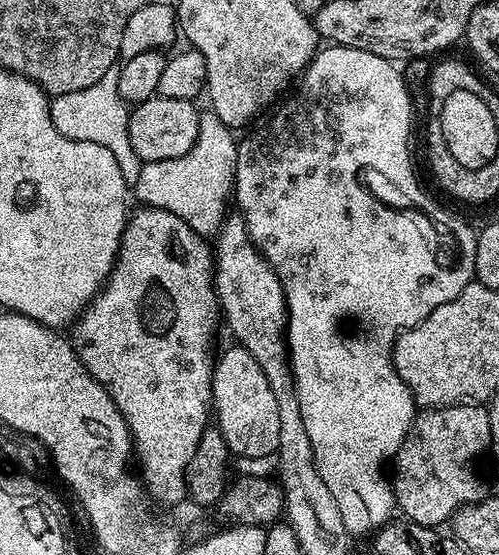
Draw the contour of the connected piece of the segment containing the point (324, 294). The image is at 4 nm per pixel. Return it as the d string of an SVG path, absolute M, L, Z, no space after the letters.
M329 44L318 49L316 56L309 61L300 75L296 83L297 91L295 86L292 93L276 107L278 110L274 109L268 115L270 118L262 126L254 125L248 131L250 134L245 139L240 139L237 148L237 170L233 173L233 194L235 206L238 206L236 209L244 219L250 239L266 261L273 266L285 293L288 310L288 356L294 374L294 386L299 396L299 412L303 412L303 424L311 440L313 459L317 461L319 476L323 476L323 484L327 484L331 497L339 507L339 516L343 516L343 524L351 536L372 535L395 514L393 487L387 477L387 467L396 458L407 432L413 427L415 403L407 384L403 384L399 372L395 372L393 367L393 342L402 330L418 326L428 314L435 312L439 304L455 300L455 296L459 296L459 292L463 292L463 288L467 288L467 284L475 278L475 230L463 219L452 218L435 199L428 198L421 191L415 175L401 174L397 166L381 175L376 156L369 154L369 141L372 140L373 134L397 134L401 142L409 138L409 90L397 70L400 69L383 56L375 56L372 52L363 52L359 48Z

